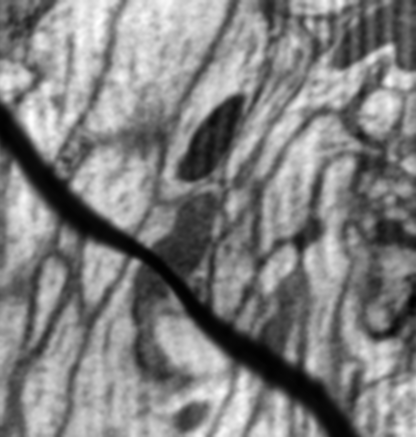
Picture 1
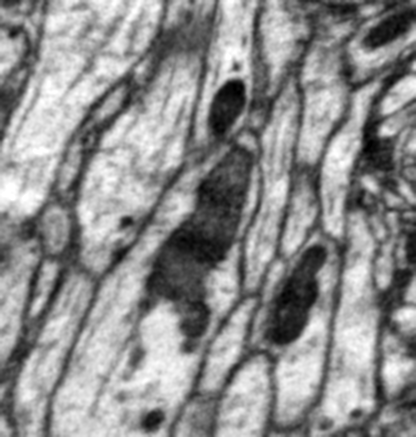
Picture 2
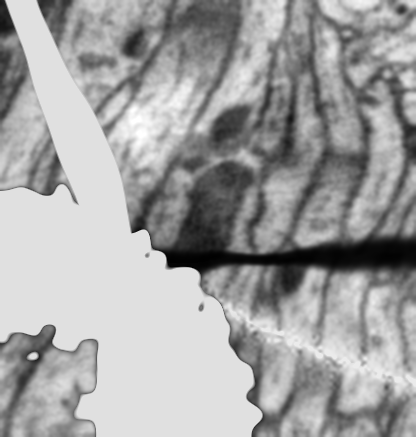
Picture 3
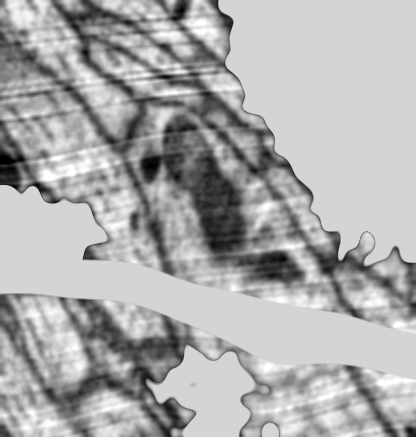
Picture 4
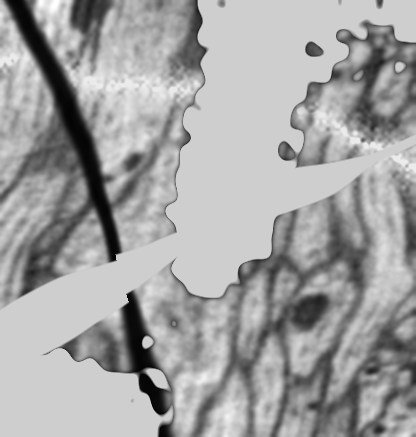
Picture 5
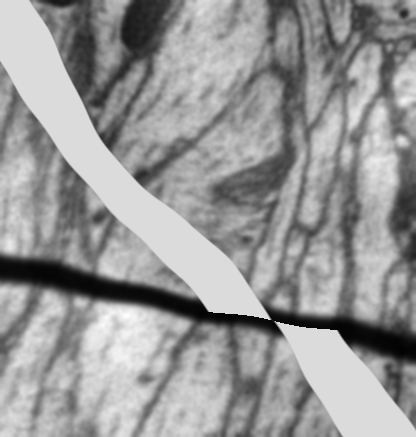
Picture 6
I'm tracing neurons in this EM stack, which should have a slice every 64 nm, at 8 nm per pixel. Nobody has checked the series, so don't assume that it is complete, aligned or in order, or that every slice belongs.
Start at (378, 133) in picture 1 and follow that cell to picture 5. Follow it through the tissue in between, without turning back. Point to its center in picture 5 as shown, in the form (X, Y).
(390, 92)

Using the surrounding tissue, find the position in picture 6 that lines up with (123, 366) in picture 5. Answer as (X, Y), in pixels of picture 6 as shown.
(62, 335)

